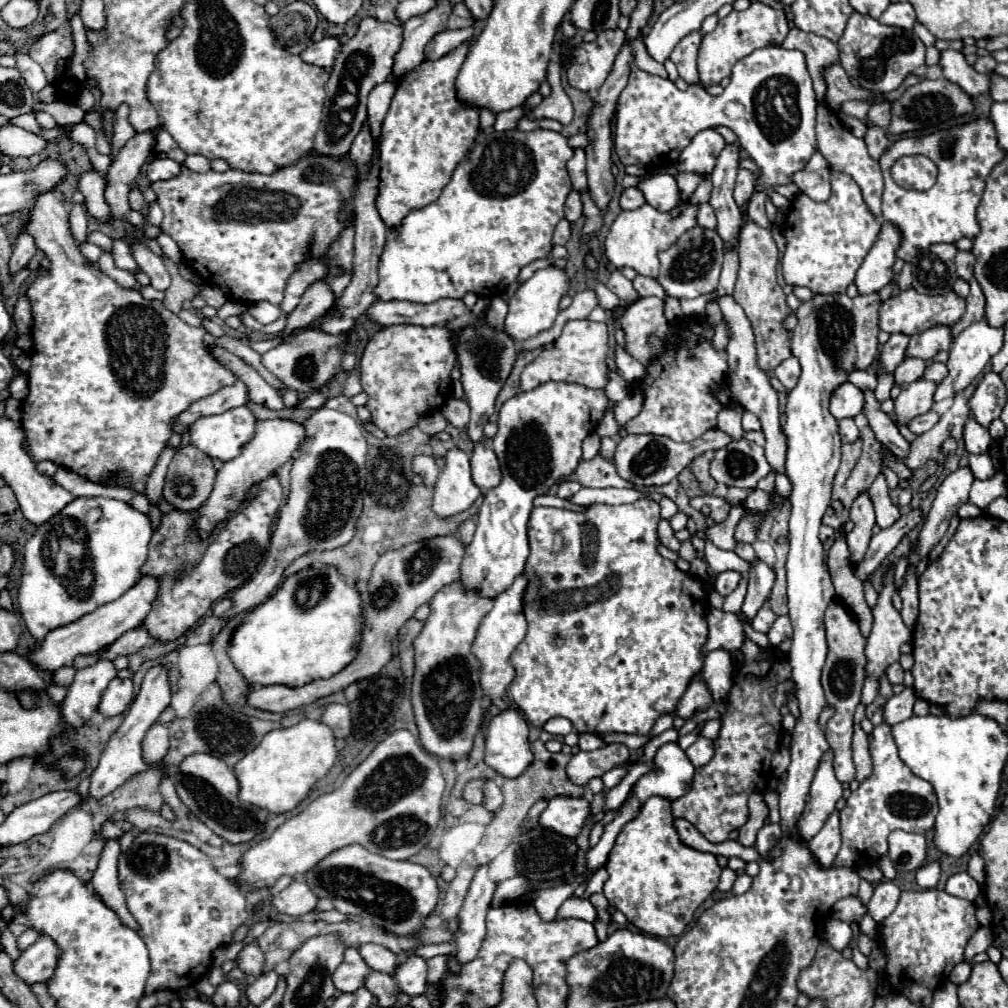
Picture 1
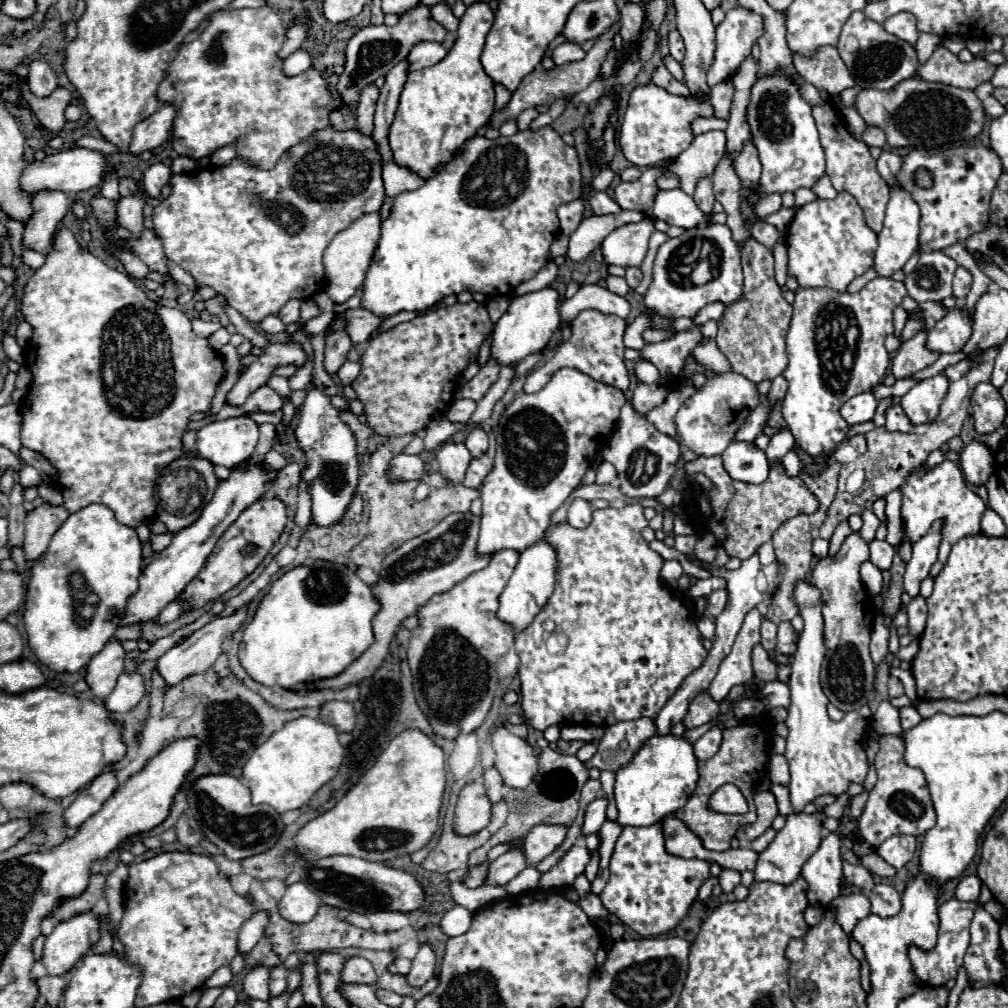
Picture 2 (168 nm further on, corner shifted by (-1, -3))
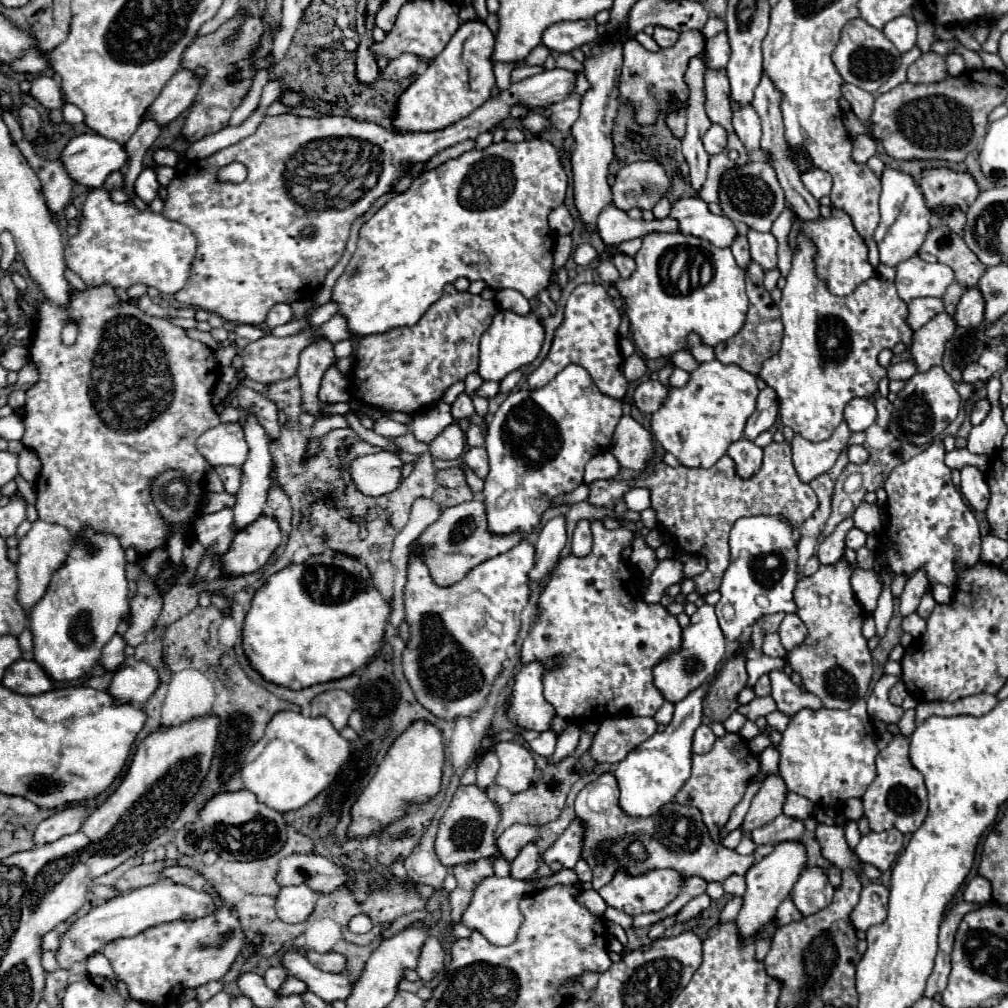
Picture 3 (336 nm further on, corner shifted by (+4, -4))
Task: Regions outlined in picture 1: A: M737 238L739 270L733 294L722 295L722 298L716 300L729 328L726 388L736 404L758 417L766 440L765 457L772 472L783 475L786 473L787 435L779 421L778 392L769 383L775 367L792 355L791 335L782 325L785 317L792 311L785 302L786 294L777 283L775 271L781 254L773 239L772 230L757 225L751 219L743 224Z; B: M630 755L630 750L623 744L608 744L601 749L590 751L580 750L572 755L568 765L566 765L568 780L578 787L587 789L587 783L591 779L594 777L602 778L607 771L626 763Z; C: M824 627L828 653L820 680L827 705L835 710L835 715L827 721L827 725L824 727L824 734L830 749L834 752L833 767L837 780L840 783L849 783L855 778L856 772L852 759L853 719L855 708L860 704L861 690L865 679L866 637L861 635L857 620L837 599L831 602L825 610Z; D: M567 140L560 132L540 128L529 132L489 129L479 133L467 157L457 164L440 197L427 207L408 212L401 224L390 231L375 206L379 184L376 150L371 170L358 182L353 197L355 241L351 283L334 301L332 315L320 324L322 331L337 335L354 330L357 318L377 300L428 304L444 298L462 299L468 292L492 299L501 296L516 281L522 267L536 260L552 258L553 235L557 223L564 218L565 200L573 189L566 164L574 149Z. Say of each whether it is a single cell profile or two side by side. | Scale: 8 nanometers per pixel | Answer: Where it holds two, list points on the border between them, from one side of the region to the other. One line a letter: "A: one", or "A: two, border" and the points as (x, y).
A: two, border (732, 294), (731, 296), (742, 308), (751, 325), (757, 362), (770, 374)
B: one
C: one
D: two, border (389, 231), (378, 261), (378, 281), (374, 288), (374, 294), (378, 299)

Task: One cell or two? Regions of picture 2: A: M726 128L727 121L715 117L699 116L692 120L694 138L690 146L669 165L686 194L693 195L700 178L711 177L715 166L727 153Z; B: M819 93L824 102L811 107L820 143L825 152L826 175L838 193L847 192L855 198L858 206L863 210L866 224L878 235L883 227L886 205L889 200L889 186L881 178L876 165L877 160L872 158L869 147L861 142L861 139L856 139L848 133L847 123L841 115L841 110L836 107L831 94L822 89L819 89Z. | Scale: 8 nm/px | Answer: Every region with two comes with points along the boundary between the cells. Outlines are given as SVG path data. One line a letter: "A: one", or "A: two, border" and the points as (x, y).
A: two, border (724, 131), (722, 129), (712, 129), (694, 137)
B: one

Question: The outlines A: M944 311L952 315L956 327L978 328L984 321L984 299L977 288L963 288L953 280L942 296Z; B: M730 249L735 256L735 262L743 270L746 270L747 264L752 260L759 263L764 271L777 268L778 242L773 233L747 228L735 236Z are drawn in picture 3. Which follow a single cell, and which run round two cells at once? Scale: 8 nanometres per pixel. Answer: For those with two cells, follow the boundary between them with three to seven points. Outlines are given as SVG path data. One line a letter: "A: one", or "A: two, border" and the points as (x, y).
A: two, border (965, 288), (956, 303), (953, 316)
B: two, border (744, 232), (747, 237), (749, 256), (752, 259)

